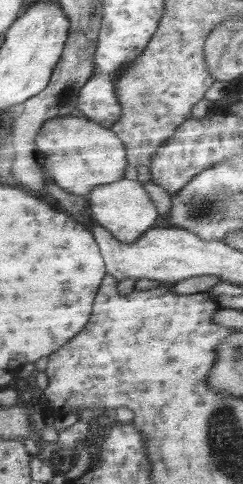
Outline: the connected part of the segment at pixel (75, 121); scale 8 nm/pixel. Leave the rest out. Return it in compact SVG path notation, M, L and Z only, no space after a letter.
M63 116L47 122L39 132L38 150L44 156L46 170L73 195L88 196L98 186L122 181L129 162L126 146L118 135L81 116Z

